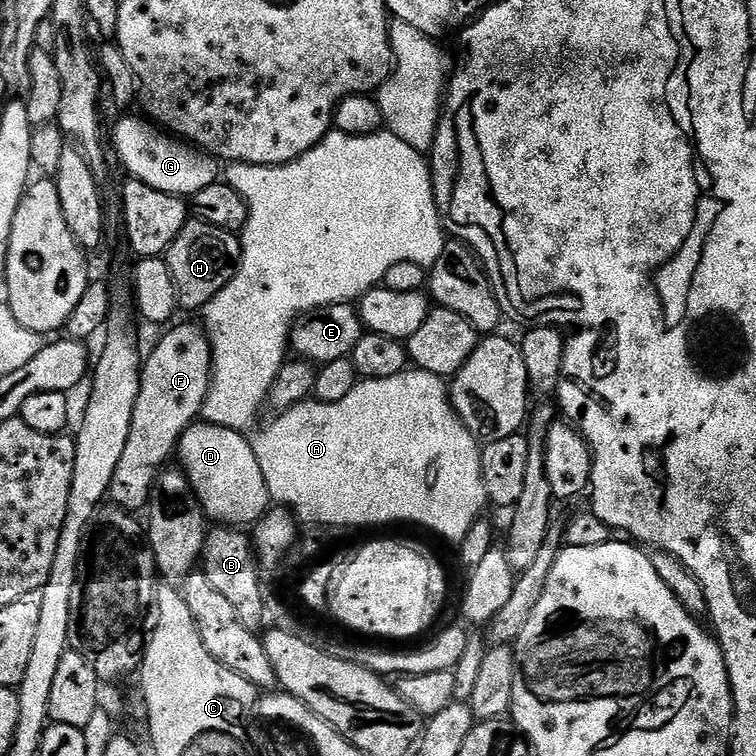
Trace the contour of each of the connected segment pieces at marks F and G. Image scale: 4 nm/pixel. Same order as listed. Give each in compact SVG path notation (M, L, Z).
M199 323L176 324L167 329L168 333L152 348L152 353L145 355L140 370L138 386L138 402L134 402L134 418L130 422L130 438L126 442L126 450L122 450L122 459L114 470L112 485L108 491L111 503L117 508L125 508L133 514L147 509L148 499L152 496L152 488L156 485L156 477L173 459L182 434L201 419L204 403L212 385L212 343L208 334Z
M128 116L118 121L114 128L116 152L133 179L181 198L190 198L221 179L222 166L215 156L202 152L195 145L170 135L147 119L144 120Z

